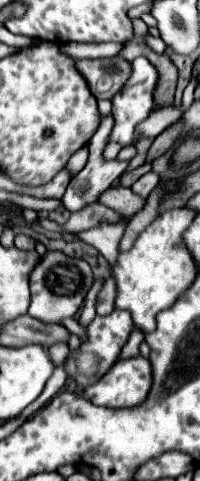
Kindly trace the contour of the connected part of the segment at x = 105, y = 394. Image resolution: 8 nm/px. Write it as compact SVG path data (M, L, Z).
M136 356L118 360L110 372L94 386L84 388L86 400L106 408L134 408L146 400L152 388L152 364Z

